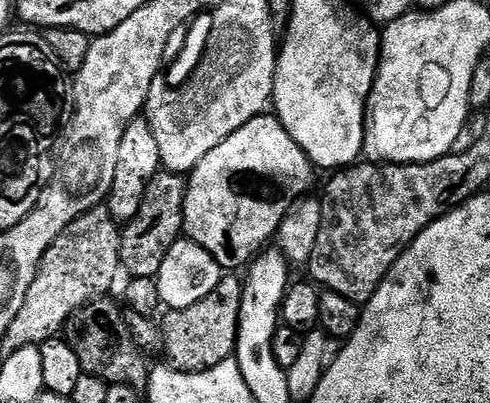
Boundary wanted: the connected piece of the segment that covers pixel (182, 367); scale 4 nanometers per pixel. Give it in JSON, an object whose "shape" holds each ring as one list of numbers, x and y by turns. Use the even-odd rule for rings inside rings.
{"shape":[[224,274,223,279,217,285,209,297,197,301,197,305,189,305,189,309,168,310,167,316,161,319,161,330,163,332,162,354,167,355,166,362,177,371,204,371,213,365,221,365,221,361,232,358,235,354,235,342,238,339,238,319,241,313,241,301,243,293,243,282,238,274]]}

